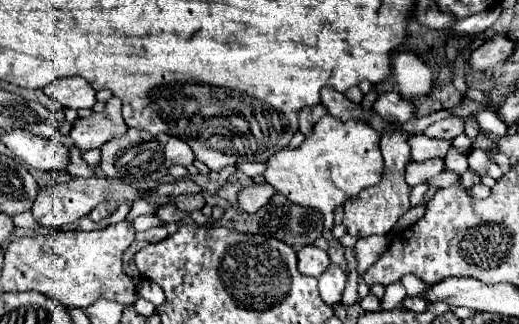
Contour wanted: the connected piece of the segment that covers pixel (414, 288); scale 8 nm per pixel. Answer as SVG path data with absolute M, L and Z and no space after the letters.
M405 274L405 278L401 278L401 282L403 282L403 286L410 296L420 296L423 292L427 292L427 288L429 288L421 279L415 278L415 276L407 276L407 274Z

